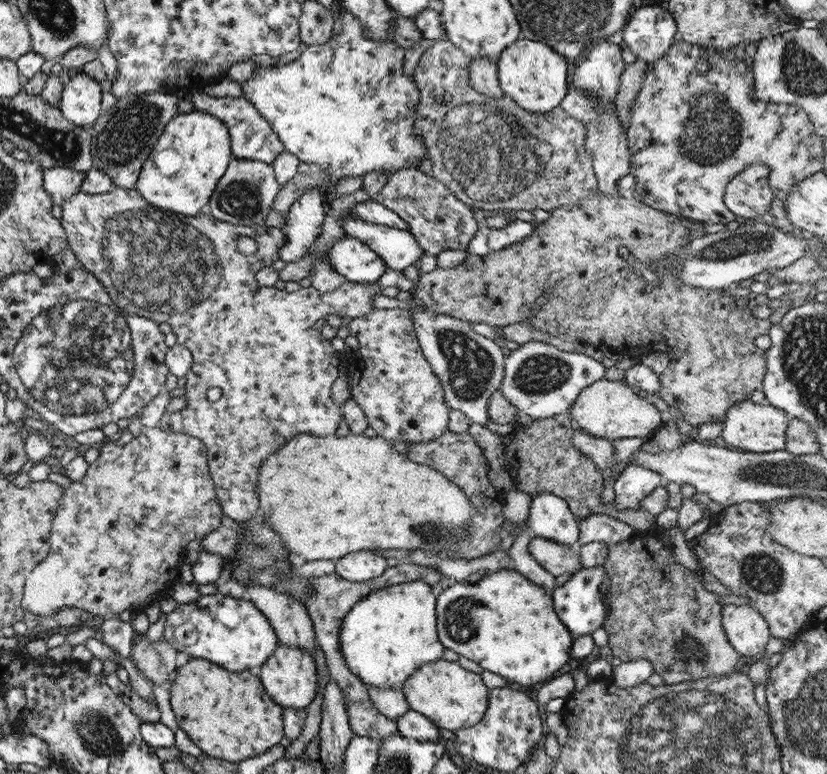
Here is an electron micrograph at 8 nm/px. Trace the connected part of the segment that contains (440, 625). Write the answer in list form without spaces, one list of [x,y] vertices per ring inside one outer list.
[[[501,569],[487,573],[475,582],[461,580],[452,583],[446,589],[437,592],[435,612],[437,638],[444,648],[448,648],[457,654],[461,654],[461,656],[465,656],[465,658],[469,658],[471,662],[479,664],[483,670],[501,676],[507,683],[515,683],[521,686],[531,686],[536,683],[541,683],[541,681],[545,681],[548,676],[550,677],[555,670],[559,670],[559,668],[570,659],[570,648],[572,647],[573,639],[571,639],[571,635],[567,632],[567,627],[557,619],[557,615],[553,610],[550,593],[543,590],[540,586],[533,584],[530,580],[527,580],[522,574],[519,574],[513,569]]]

